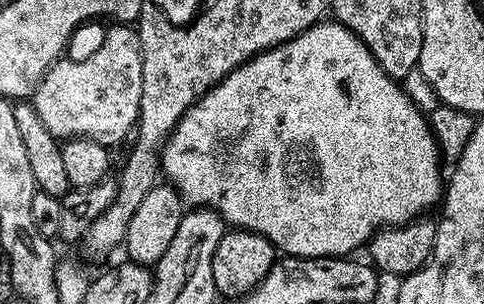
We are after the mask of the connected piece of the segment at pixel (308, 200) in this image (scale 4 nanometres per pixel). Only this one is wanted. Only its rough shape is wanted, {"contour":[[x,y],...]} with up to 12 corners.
{"contour":[[334,19],[187,108],[161,173],[280,254],[440,204],[430,120]]}

